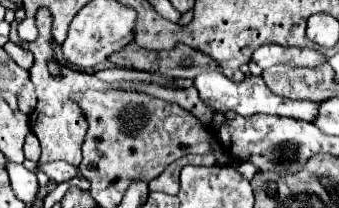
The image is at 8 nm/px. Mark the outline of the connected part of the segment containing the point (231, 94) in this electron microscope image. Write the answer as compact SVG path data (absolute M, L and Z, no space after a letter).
M208 71L208 73L200 73L194 79L194 87L200 93L200 99L214 111L234 111L238 115L254 115L254 113L268 113L268 115L284 115L284 117L294 117L294 119L304 119L304 121L312 121L318 113L318 103L312 101L292 101L286 97L278 97L274 95L262 77L246 77L240 83L230 81L228 77L224 77L218 71Z

